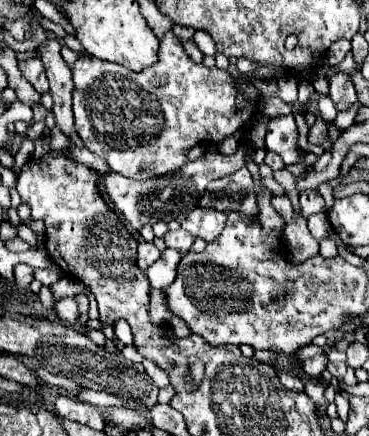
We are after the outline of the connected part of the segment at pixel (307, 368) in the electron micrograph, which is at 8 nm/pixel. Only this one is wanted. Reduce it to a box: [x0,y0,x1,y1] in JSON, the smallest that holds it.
[302,354,328,376]

